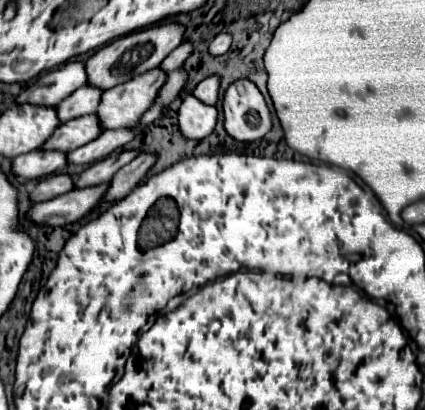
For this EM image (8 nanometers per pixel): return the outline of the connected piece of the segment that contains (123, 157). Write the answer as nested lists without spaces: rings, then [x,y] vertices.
[[[124,150],[120,154],[110,154],[108,158],[94,162],[88,166],[74,182],[74,188],[88,188],[88,186],[98,186],[98,184],[108,184],[112,176],[126,166],[132,158],[136,158],[140,152],[138,150]]]

